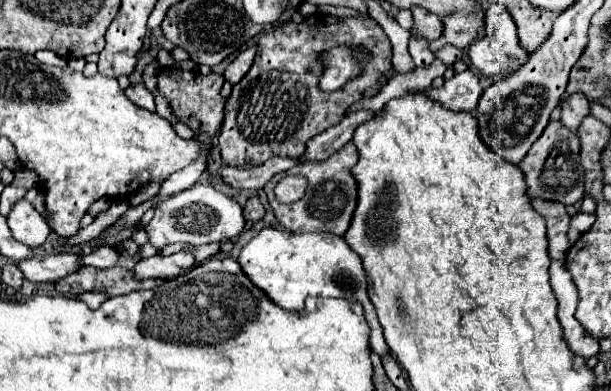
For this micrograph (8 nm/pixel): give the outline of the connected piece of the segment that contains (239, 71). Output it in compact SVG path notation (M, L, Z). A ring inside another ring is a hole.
M251 46L251 48L247 48L245 52L241 52L241 54L227 66L227 70L225 70L225 80L227 80L229 84L235 86L235 84L249 72L249 68L251 68L251 64L253 64L253 58L255 58L255 52L257 52L257 48Z

